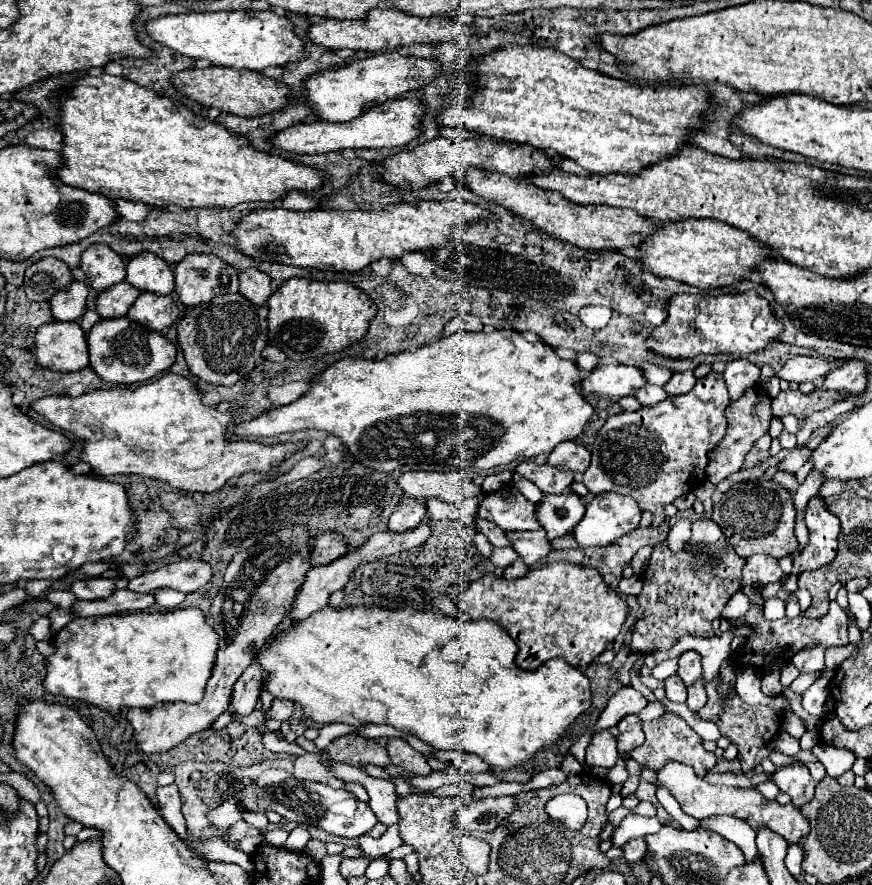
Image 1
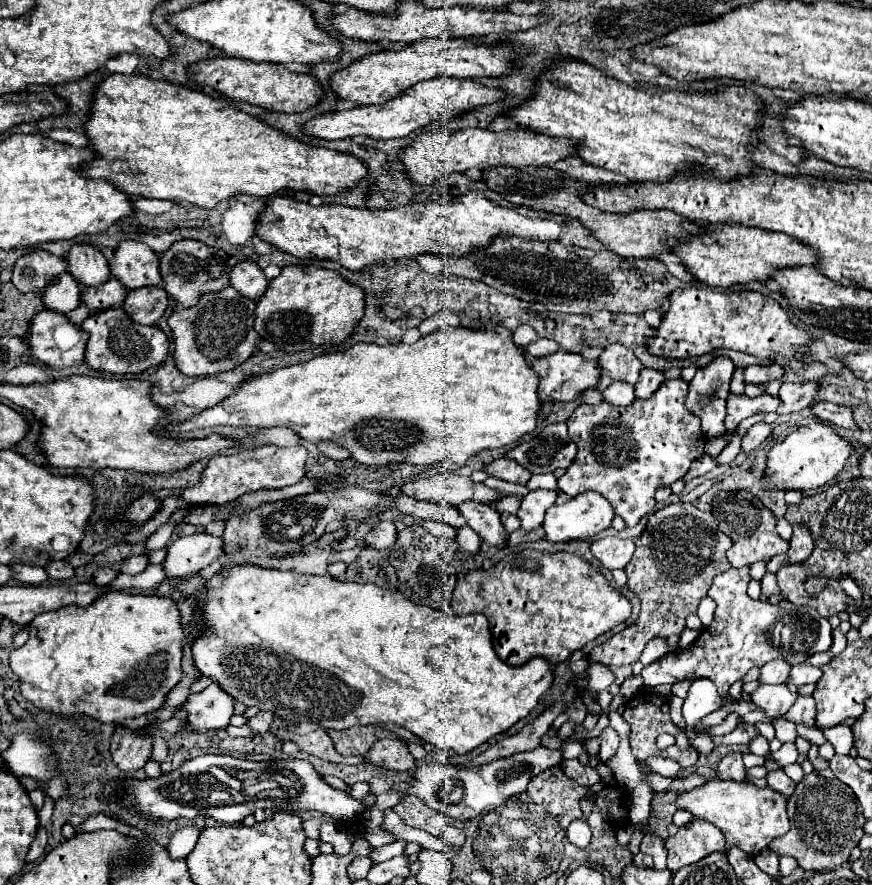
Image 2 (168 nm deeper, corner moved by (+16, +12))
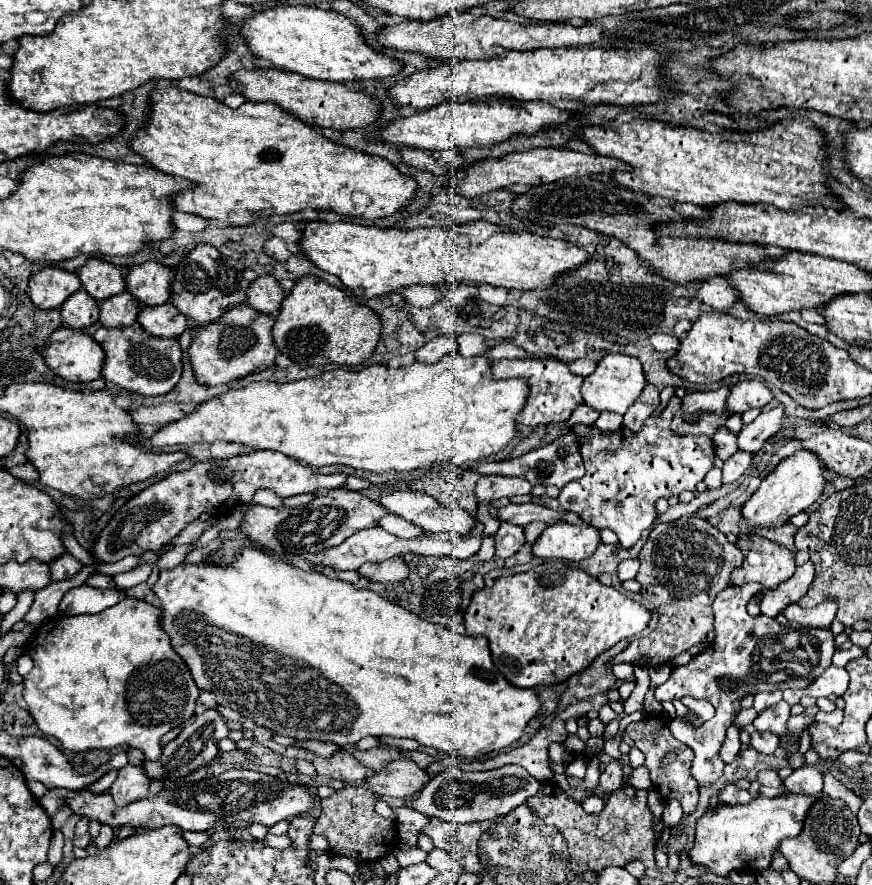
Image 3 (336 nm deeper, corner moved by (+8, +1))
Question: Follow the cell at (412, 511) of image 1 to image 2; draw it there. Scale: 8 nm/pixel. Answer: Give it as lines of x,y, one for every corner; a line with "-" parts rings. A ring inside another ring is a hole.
380,522
364,536
364,544
376,550
390,550
394,548
394,542
396,542
396,528
392,522

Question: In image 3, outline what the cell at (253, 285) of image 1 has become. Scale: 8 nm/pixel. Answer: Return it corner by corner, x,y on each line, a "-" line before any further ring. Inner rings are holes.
264,275
258,277
250,283
248,287
248,299
246,303
260,311
260,313
268,313
268,315
276,315
276,311
280,309
280,303
284,299
284,289
280,287
280,283
272,277
272,275

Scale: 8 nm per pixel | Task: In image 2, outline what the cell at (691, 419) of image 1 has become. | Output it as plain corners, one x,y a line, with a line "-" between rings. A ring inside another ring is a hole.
678,378
662,382
662,386
648,400
634,400
630,406
612,406
606,402
598,406
580,404
566,420
568,436
578,446
578,454
572,462
572,468
568,468
562,478
558,478
557,487
560,492
574,498
578,494
594,490
612,504
614,514
618,514
626,522
626,526
636,526
642,516
654,510
656,488
670,486
672,482
682,480
684,474
690,470
690,464
696,458
704,456
706,436
700,428
700,420
696,420
696,416
692,416
692,412
684,408
686,394
688,384

